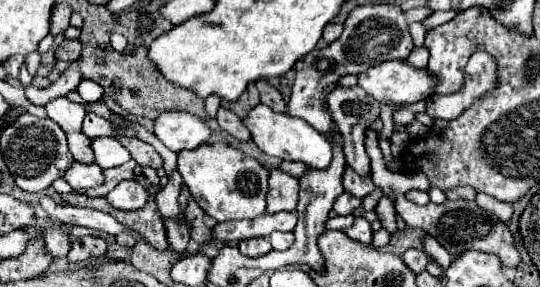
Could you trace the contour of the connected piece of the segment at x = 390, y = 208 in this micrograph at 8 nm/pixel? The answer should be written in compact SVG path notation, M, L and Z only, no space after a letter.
M382 196L378 202L378 214L382 220L382 226L386 230L396 230L396 220L394 220L394 204L388 196Z

